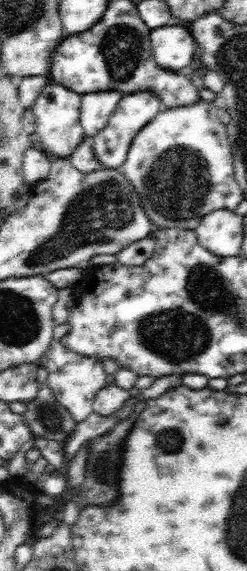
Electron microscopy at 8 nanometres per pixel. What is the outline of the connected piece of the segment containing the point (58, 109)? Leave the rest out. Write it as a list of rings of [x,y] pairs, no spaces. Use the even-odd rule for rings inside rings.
[[[49,82],[34,100],[31,106],[35,115],[37,136],[41,140],[43,150],[54,158],[67,158],[75,146],[85,139],[80,124],[80,104],[82,95],[65,88],[62,84]]]

